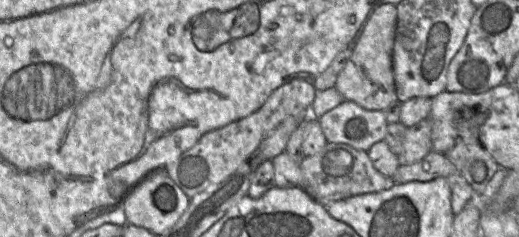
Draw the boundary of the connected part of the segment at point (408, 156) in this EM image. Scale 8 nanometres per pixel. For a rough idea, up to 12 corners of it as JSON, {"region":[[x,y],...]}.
{"region":[[423,119],[406,130],[401,164],[432,151],[431,123]]}

